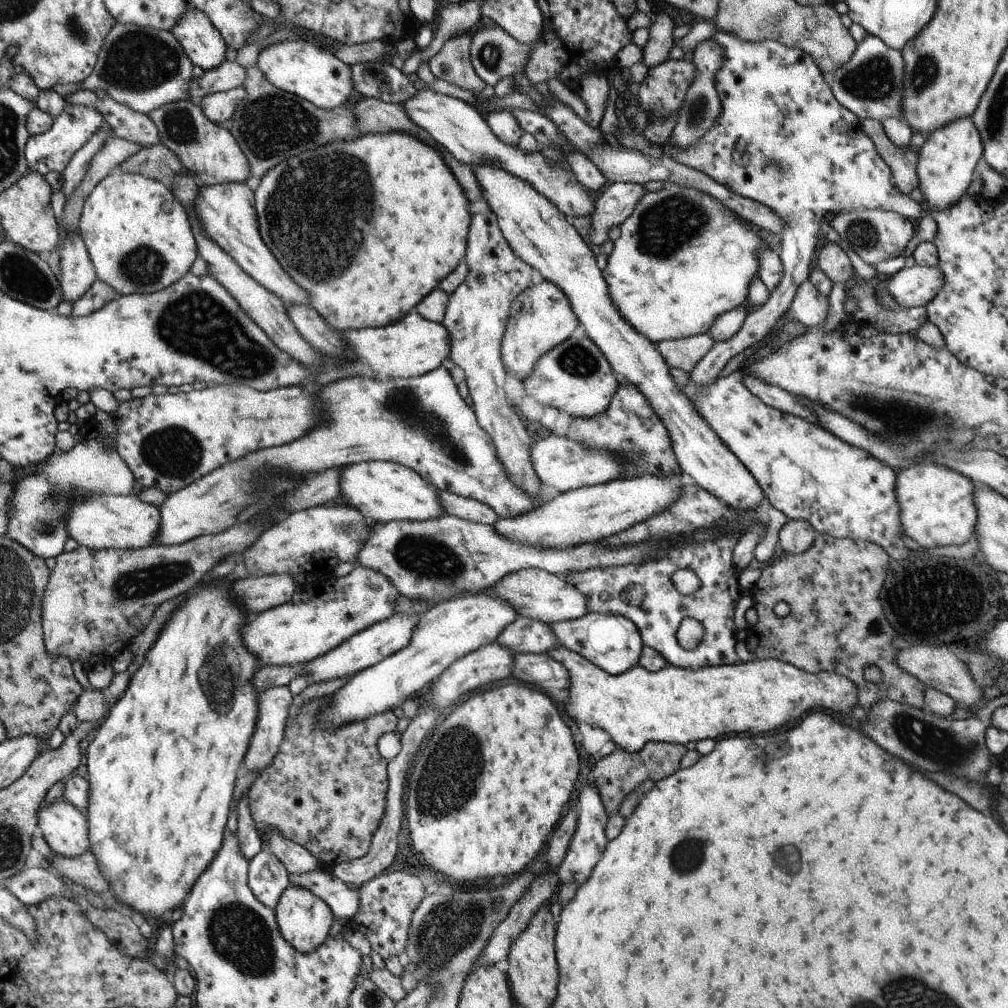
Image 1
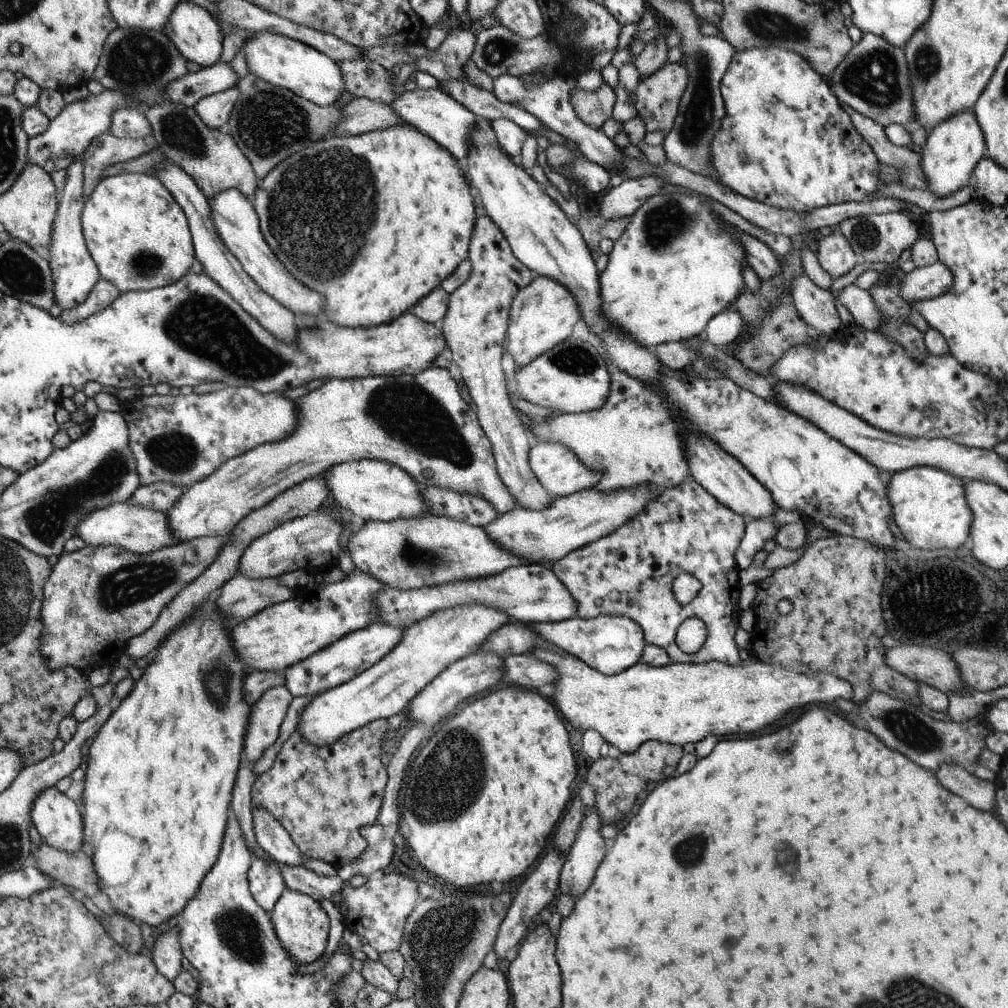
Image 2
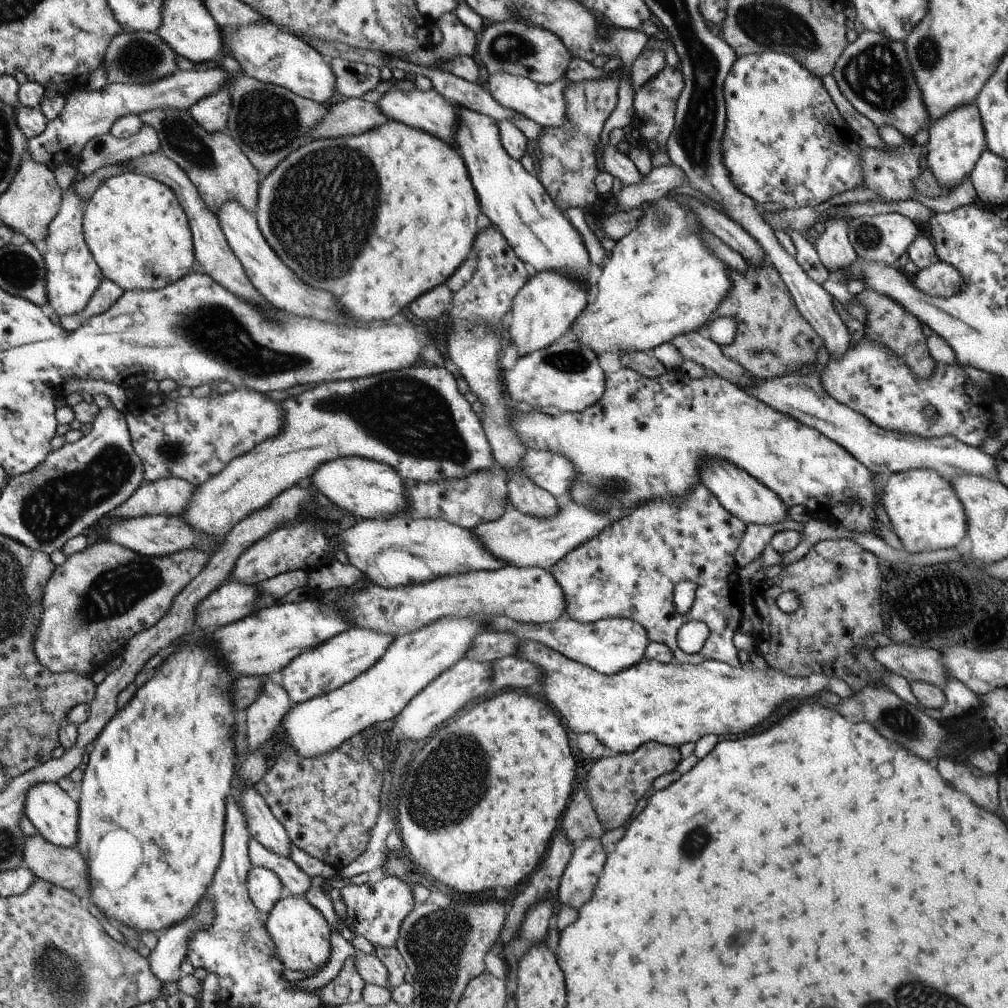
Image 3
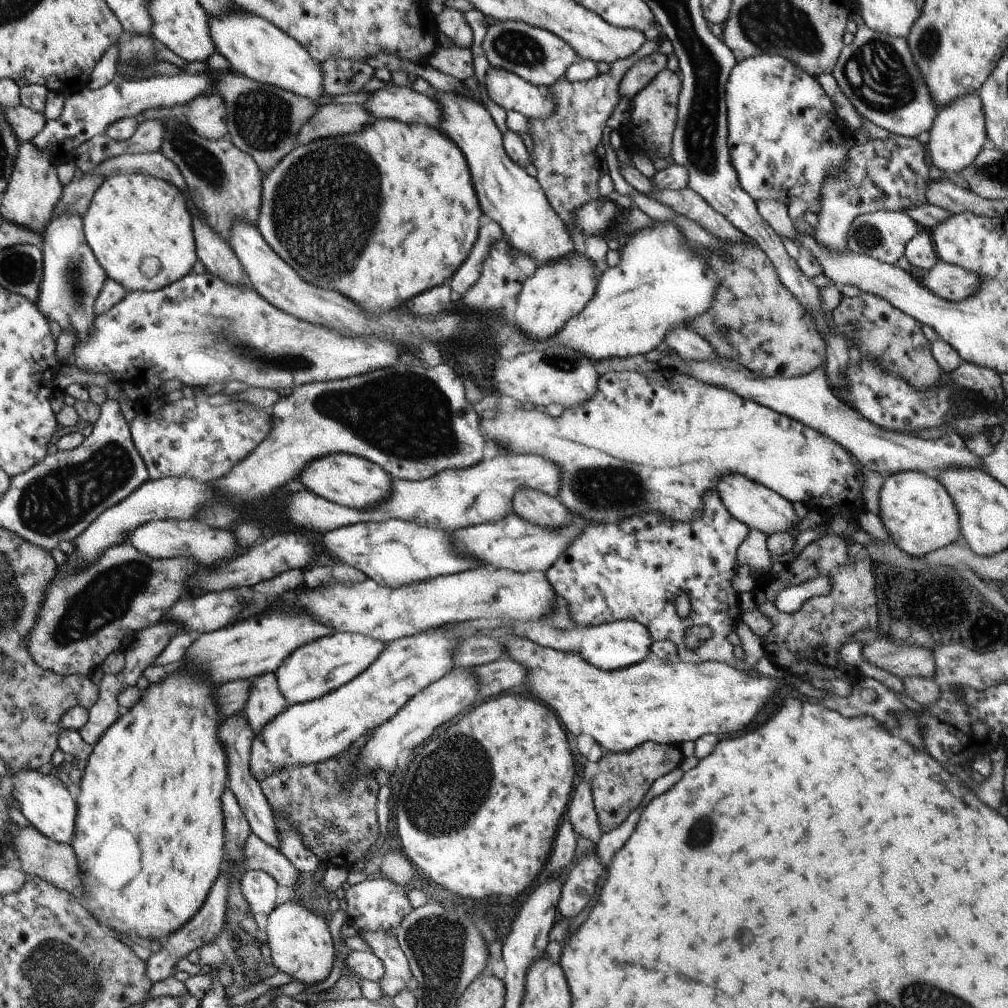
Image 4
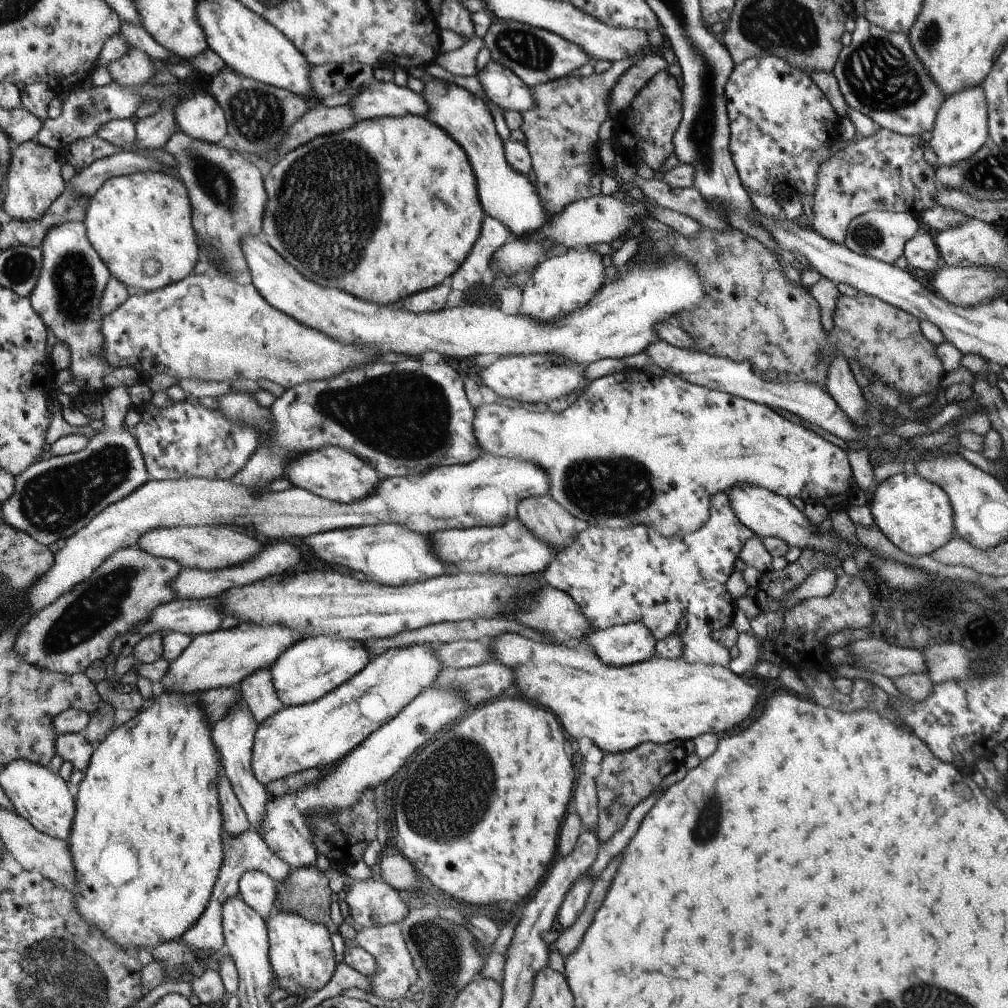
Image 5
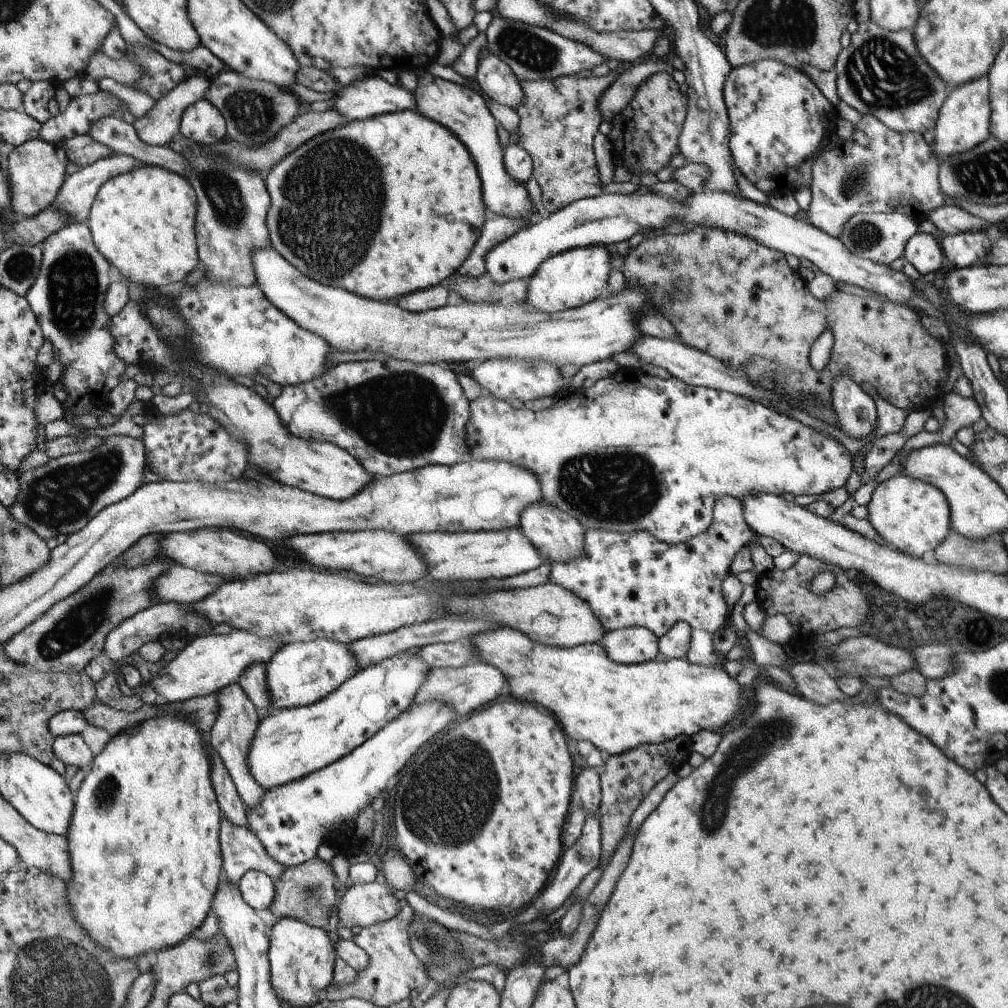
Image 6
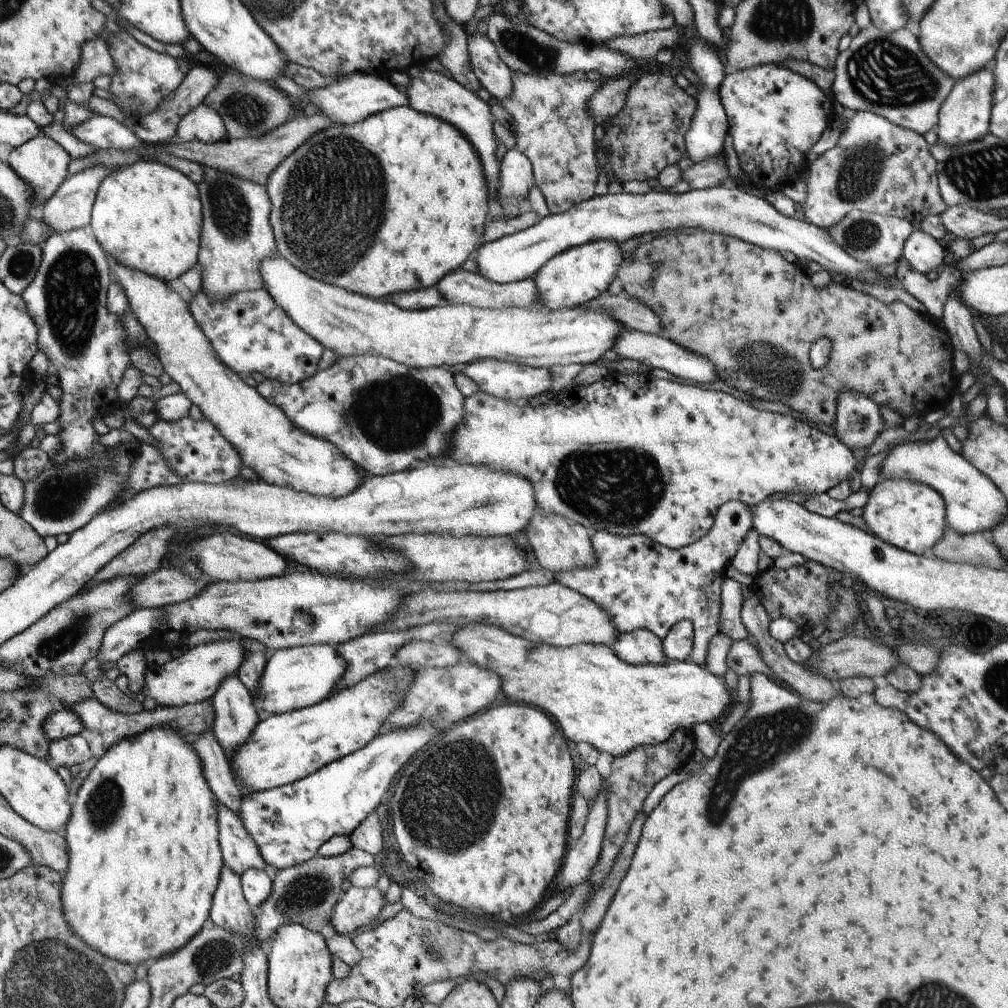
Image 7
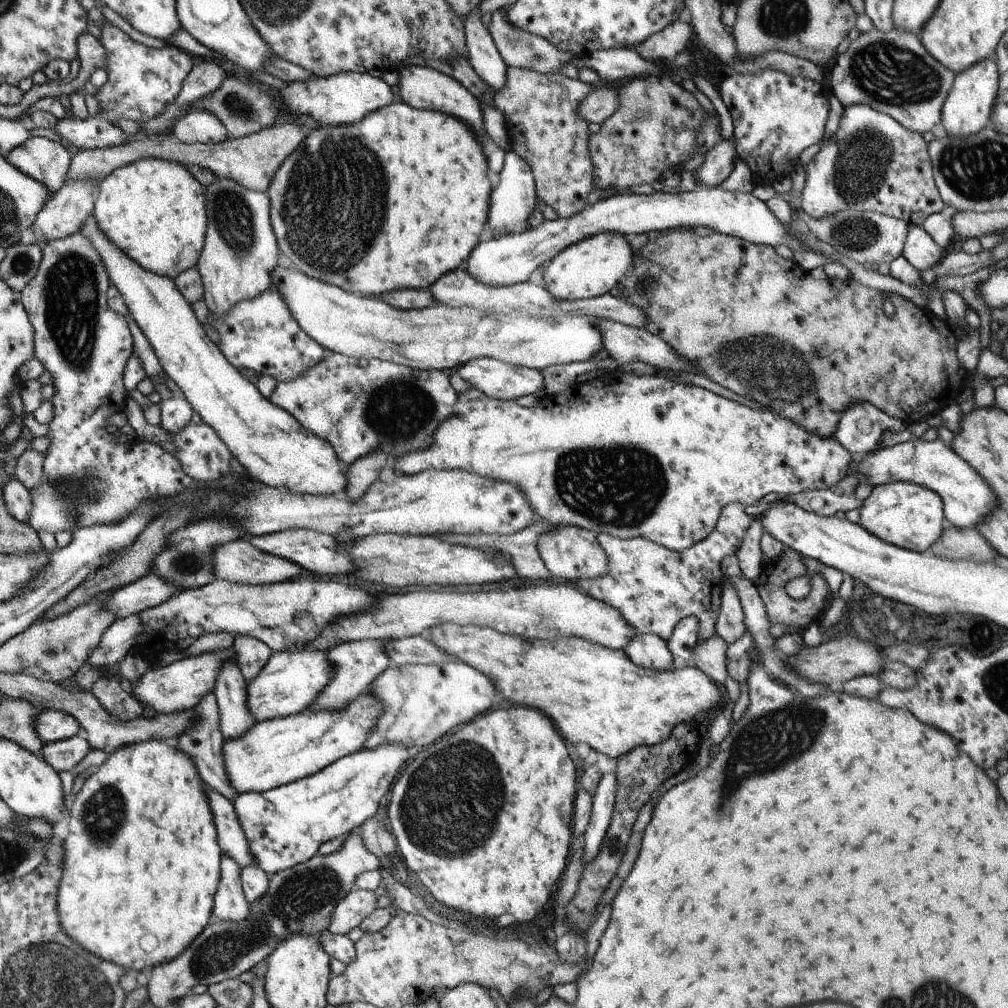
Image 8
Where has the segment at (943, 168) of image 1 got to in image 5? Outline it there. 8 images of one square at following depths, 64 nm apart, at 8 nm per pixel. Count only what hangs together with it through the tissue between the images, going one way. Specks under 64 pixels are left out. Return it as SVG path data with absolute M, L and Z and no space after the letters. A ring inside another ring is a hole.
M970 86L966 90L947 96L938 111L932 138L929 141L942 166L954 166L956 162L968 160L981 146L990 141L988 132L988 106L984 86Z

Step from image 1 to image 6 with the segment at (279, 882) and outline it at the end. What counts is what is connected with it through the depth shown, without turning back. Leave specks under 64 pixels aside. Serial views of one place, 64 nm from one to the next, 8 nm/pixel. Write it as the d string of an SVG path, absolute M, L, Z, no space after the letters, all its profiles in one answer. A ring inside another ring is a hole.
M249 870L239 878L239 888L244 900L254 910L266 910L275 900L275 880L265 872Z

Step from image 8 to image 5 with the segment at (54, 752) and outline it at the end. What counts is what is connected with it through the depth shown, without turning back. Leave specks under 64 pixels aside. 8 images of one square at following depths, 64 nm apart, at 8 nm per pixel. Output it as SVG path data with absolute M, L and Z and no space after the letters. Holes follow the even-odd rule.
M66 733L58 736L55 741L55 749L64 762L70 762L78 770L88 768L90 758L92 758L93 749L81 733Z

